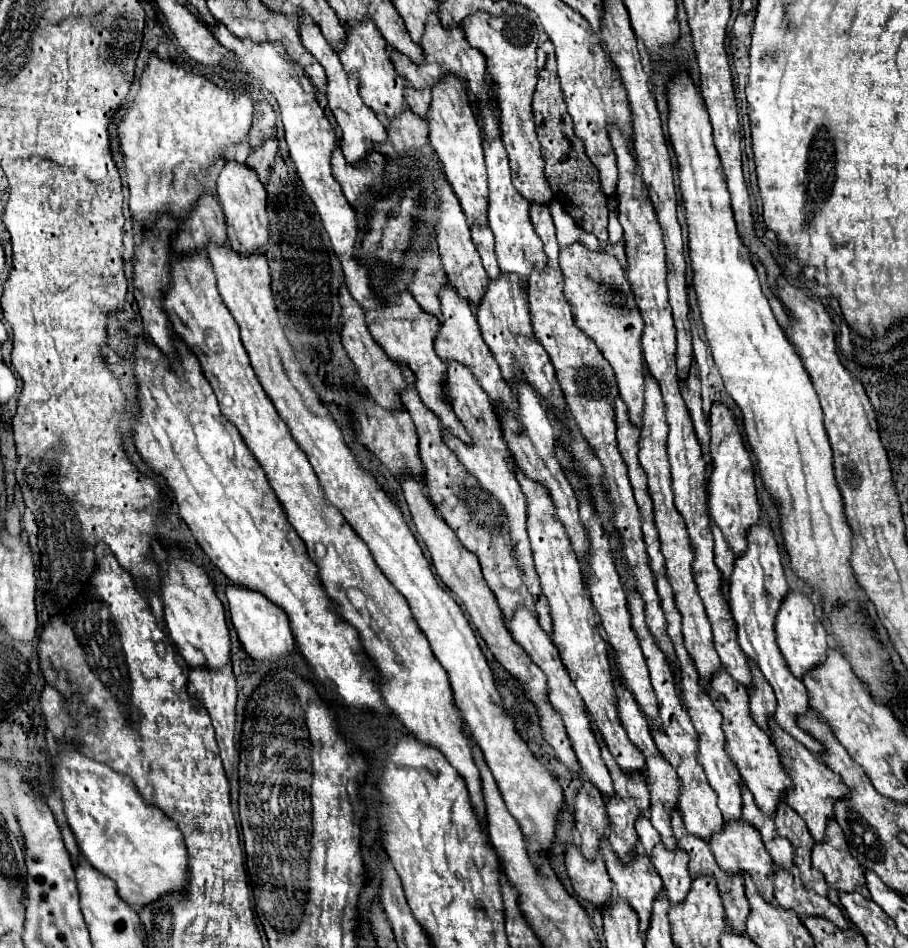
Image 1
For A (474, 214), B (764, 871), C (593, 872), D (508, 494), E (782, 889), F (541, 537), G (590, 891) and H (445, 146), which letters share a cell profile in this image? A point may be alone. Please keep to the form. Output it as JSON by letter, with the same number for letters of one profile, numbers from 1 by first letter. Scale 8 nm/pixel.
{"A":1,"B":2,"C":3,"D":4,"E":5,"F":6,"G":3,"H":1}

